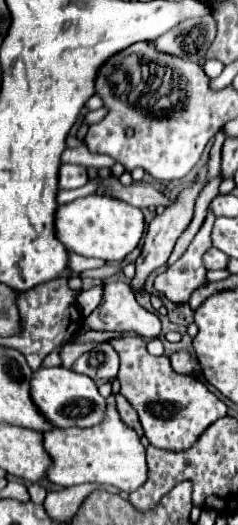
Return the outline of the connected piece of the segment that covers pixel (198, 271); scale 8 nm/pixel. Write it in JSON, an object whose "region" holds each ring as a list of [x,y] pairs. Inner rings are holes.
{"region":[[[208,206],[206,220],[200,226],[198,234],[194,236],[194,240],[188,246],[188,250],[184,252],[184,256],[174,266],[170,266],[166,272],[162,272],[160,276],[156,276],[156,280],[154,280],[156,292],[162,294],[164,298],[168,298],[170,302],[174,302],[176,306],[188,304],[192,292],[196,288],[208,284],[202,256],[212,246],[212,242],[210,242],[210,230],[212,230],[214,220],[216,220],[216,216],[214,216],[214,212]]]}

